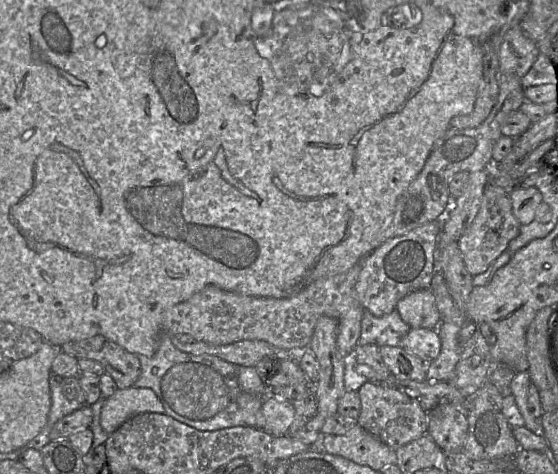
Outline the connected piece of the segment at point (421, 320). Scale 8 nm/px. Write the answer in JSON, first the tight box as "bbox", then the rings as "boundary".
{"bbox":[395,288,441,329],"boundary":[[[429,288],[406,295],[395,309],[410,328],[436,329],[441,322],[434,295]]]}

